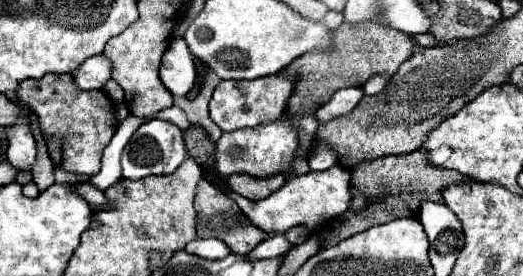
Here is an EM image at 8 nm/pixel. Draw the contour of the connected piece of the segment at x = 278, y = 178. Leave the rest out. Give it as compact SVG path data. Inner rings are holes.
M234 174L228 178L230 188L248 200L268 198L272 192L282 188L284 182L286 182L284 174L274 174L270 178L254 178L254 176L246 176L246 174Z

